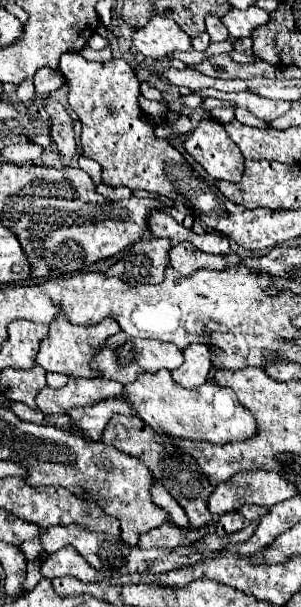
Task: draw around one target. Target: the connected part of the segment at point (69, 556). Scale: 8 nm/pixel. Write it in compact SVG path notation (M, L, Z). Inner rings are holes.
M63 547L57 553L49 555L41 565L41 573L47 579L77 577L83 583L97 583L107 579L101 571L95 571L79 553L75 553L73 547Z

